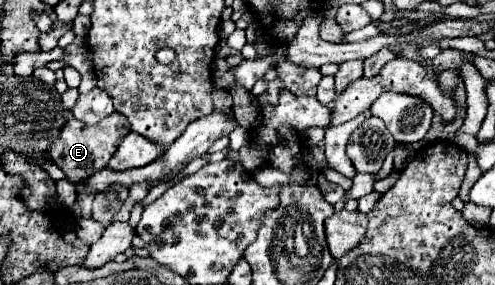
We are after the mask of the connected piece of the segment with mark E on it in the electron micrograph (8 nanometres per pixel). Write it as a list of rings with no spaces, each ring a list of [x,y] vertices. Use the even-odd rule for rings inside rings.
[[[63,111],[63,115],[65,115],[65,125],[63,125],[59,137],[55,141],[51,141],[51,149],[47,151],[47,155],[65,173],[65,179],[69,183],[79,185],[79,183],[87,181],[99,169],[107,167],[107,161],[111,159],[111,155],[115,153],[115,149],[119,147],[123,137],[131,131],[131,127],[129,127],[127,117],[123,117],[121,113],[113,113],[95,125],[87,125],[87,123],[75,119],[71,111]]]

